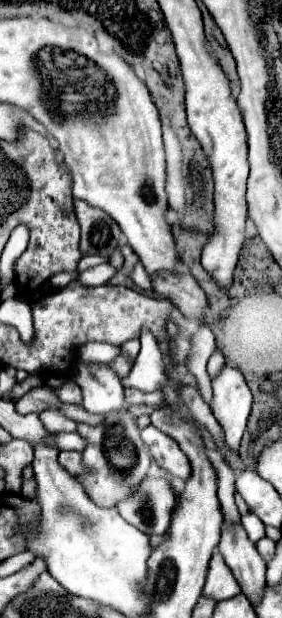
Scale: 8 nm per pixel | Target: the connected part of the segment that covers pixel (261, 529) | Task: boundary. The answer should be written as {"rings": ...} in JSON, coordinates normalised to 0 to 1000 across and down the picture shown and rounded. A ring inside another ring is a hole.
{"rings":[[[858,838],[858,848],[865,848],[872,861],[887,864],[894,877],[915,877],[922,871],[943,867],[943,851],[936,851],[922,841],[901,841],[901,838]]]}

